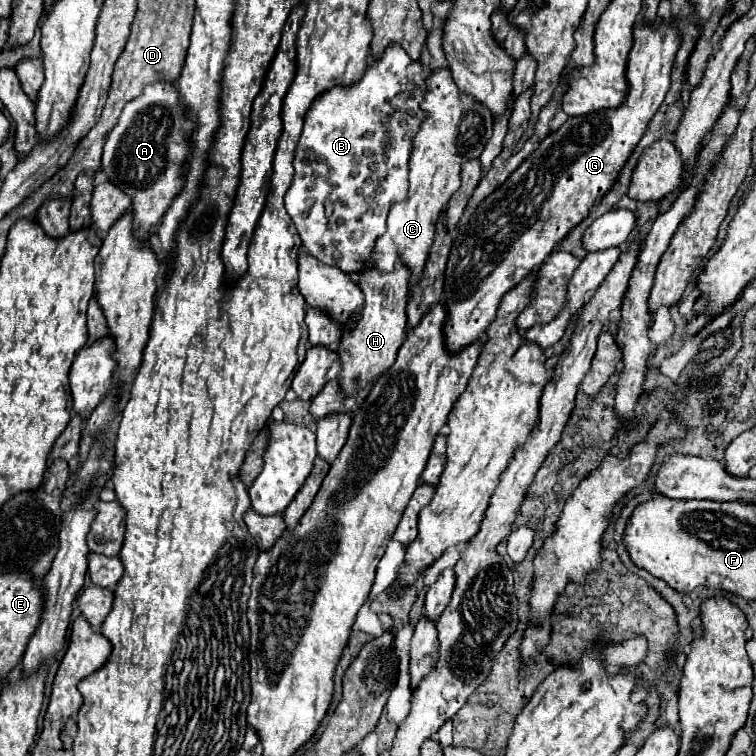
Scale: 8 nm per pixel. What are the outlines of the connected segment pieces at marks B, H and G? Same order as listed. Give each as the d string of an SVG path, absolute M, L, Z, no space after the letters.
M391 44L385 54L381 56L381 60L377 60L371 68L367 68L365 76L361 82L353 84L353 88L331 88L329 92L321 94L313 108L307 112L305 116L305 126L303 126L303 134L299 138L299 144L297 144L297 150L295 150L295 160L293 160L293 166L295 166L295 176L293 176L293 182L289 186L289 192L285 194L285 208L291 216L291 220L295 222L295 228L299 232L299 238L303 242L303 248L315 256L317 260L325 262L325 264L331 264L331 266L337 266L341 268L343 272L347 274L353 274L353 272L361 272L365 268L369 268L369 260L371 260L371 254L373 254L373 248L375 248L375 240L385 232L385 220L387 220L387 214L393 206L393 202L401 200L401 196L405 196L405 188L407 188L407 172L409 172L409 156L411 156L411 150L413 150L413 138L417 134L417 128L421 126L421 96L425 92L425 72L421 70L421 64L413 64L413 60L409 60L407 52L403 48L397 48L397 44Z
M397 260L393 272L381 272L369 268L357 276L357 286L365 294L365 306L361 310L359 320L351 330L347 330L339 344L341 356L341 374L339 382L347 394L353 394L357 388L367 386L377 376L381 376L389 366L393 366L399 346L405 340L405 324L407 324L407 300L409 300L409 268Z
M663 22L657 30L651 30L651 24L639 24L633 34L633 48L627 58L625 80L629 82L629 90L625 102L619 108L599 110L593 114L567 118L567 122L553 134L549 134L539 148L529 154L521 166L477 206L471 214L469 224L463 224L453 238L453 246L449 252L447 268L445 268L445 348L449 352L461 352L469 344L477 342L479 336L489 328L493 316L497 312L497 304L503 294L515 288L515 284L523 282L533 270L537 270L551 250L565 238L565 234L577 226L591 210L591 206L605 196L615 180L619 178L621 168L631 156L633 148L641 140L649 120L655 116L657 108L663 104L663 98L669 90L669 76L675 54L679 50L679 32L675 26Z

